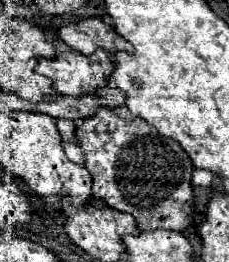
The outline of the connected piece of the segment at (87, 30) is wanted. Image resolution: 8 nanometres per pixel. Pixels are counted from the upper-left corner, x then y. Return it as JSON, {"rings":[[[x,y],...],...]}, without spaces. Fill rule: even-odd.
{"rings":[[[83,17],[71,23],[63,23],[59,27],[59,37],[69,47],[85,55],[93,53],[97,47],[103,47],[109,53],[117,53],[121,49],[127,53],[133,51],[129,41],[125,41],[113,27],[103,23],[103,19],[99,17]]]}

